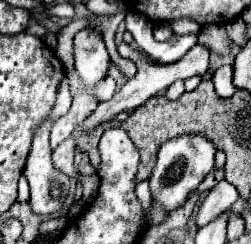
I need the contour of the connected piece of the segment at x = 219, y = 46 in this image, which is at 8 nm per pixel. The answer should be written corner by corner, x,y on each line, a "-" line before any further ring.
213,23
203,27
198,36
198,43
206,45
211,52
228,54
232,40
227,35
225,25

